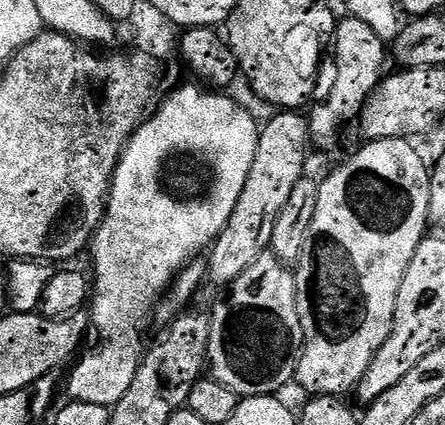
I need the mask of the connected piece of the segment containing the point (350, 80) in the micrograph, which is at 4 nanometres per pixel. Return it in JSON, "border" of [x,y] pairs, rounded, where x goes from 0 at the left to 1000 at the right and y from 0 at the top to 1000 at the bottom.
{"border":[[[766,38],[755,54],[755,73],[742,99],[742,115],[755,122],[755,184],[746,191],[746,212],[728,228],[721,247],[703,245],[697,264],[697,322],[703,334],[710,332],[728,351],[746,351],[755,341],[755,320],[764,313],[764,301],[780,285],[798,287],[811,261],[818,256],[820,242],[827,240],[827,226],[834,224],[845,202],[854,198],[865,179],[863,162],[863,125],[867,134],[867,99],[854,89],[822,54],[813,54],[802,40]]]}

